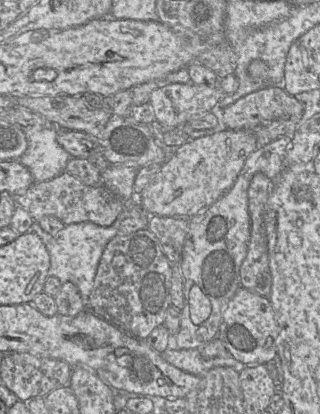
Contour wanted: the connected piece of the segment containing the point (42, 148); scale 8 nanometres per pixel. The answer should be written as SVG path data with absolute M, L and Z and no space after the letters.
M57 126L23 127L23 130L28 140L28 148L18 161L28 168L35 182L48 181L66 172L71 156L57 141L60 131Z

